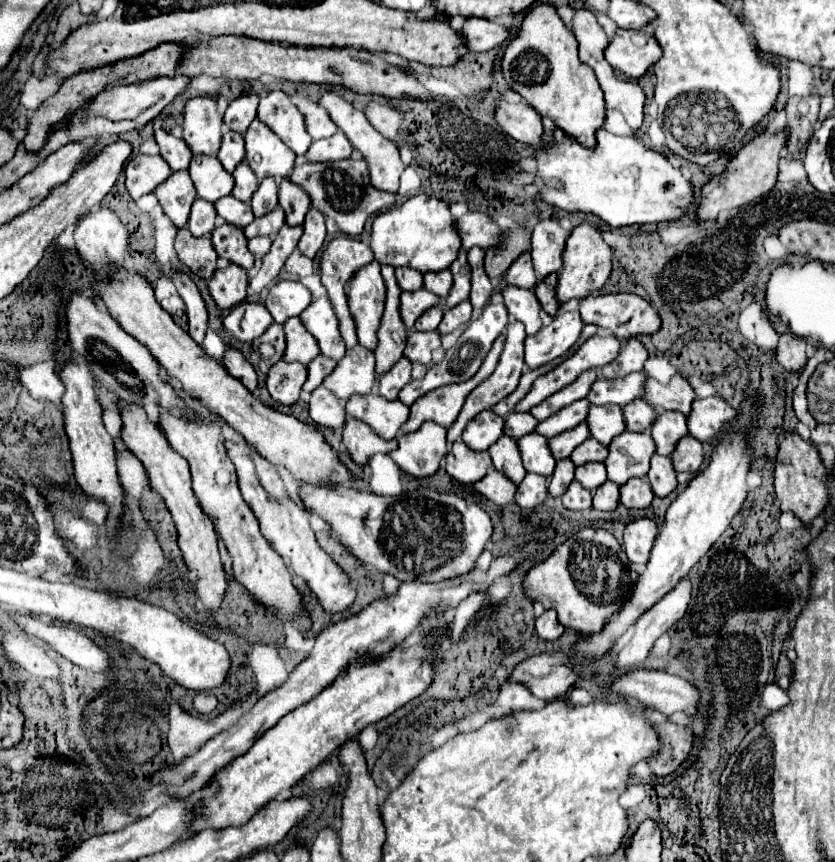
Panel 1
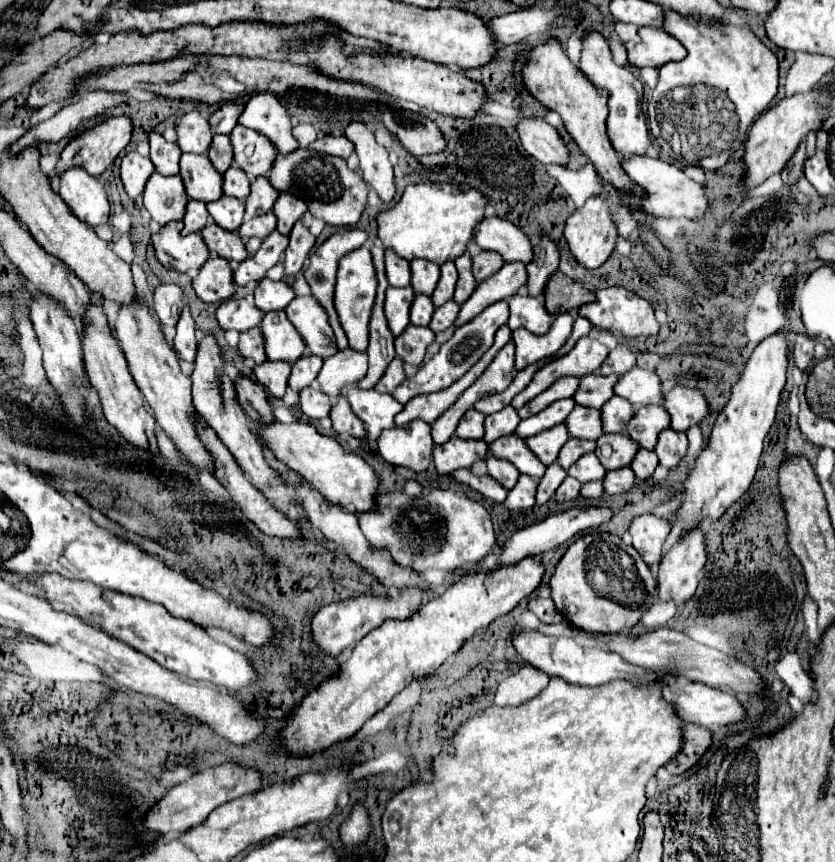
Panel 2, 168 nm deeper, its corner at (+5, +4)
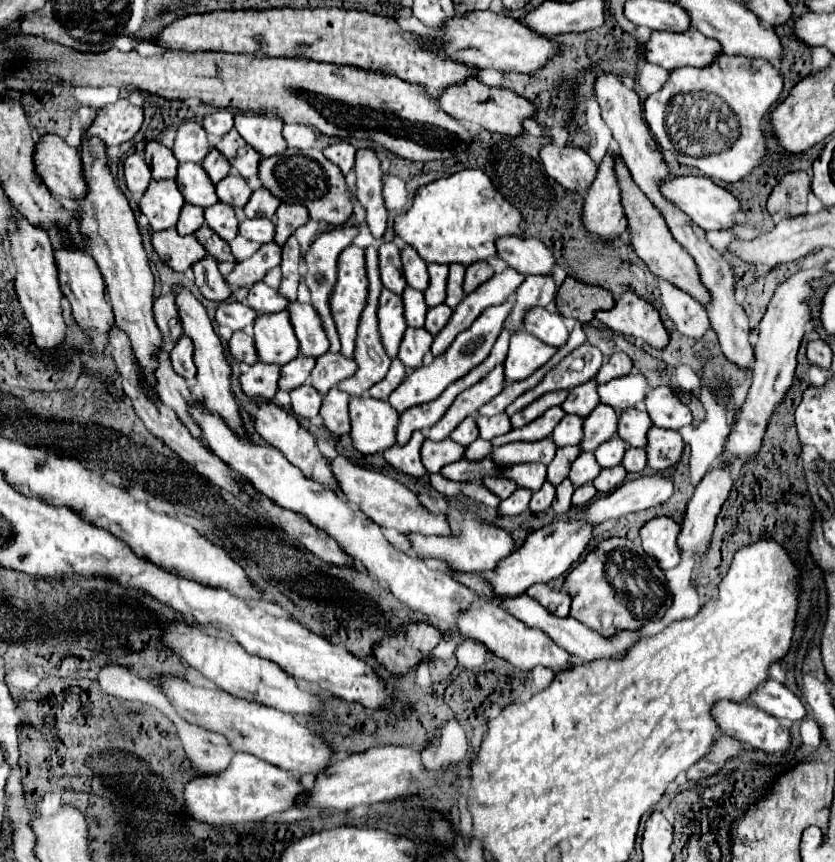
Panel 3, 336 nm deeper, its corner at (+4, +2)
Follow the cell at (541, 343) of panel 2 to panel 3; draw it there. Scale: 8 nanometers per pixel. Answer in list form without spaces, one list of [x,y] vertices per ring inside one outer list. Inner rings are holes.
[[[518,330],[510,338],[510,350],[504,360],[504,374],[508,382],[524,380],[542,364],[546,364],[558,352],[556,346],[546,346],[538,338],[532,338],[526,330]]]

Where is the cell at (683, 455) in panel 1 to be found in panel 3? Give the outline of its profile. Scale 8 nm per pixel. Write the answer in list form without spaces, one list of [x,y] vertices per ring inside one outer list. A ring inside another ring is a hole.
[[[656,426],[650,428],[646,454],[648,454],[648,466],[654,472],[662,472],[674,466],[682,458],[682,450],[684,450],[684,440],[678,432]]]

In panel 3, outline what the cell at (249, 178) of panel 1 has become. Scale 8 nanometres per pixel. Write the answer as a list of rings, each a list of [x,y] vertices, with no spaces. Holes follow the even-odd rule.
[[[226,176],[224,180],[220,180],[216,184],[216,194],[218,194],[220,202],[226,202],[226,204],[230,204],[234,208],[242,208],[248,202],[252,190],[250,190],[250,186],[246,184],[244,178]]]

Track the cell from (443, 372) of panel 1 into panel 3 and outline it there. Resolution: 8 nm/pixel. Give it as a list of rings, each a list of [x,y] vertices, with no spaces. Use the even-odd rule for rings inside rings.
[[[504,302],[504,304],[498,304],[498,306],[492,306],[492,308],[484,310],[484,314],[480,314],[476,318],[476,322],[468,330],[458,334],[458,338],[450,344],[450,348],[444,354],[436,356],[432,364],[420,366],[410,376],[406,376],[406,380],[388,398],[392,408],[396,408],[398,412],[404,412],[404,410],[408,410],[412,406],[418,406],[418,404],[424,404],[424,402],[432,402],[452,382],[456,382],[458,378],[466,376],[474,366],[478,366],[482,360],[486,360],[490,350],[492,350],[492,346],[494,346],[494,342],[496,342],[496,338],[498,338],[498,334],[502,332],[504,320],[508,318],[510,312],[512,312],[512,304],[510,302]]]

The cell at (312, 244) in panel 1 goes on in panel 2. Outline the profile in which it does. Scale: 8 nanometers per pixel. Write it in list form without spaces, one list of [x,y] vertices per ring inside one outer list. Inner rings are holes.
[[[299,220],[289,234],[289,246],[285,250],[285,274],[287,276],[295,276],[301,270],[313,244],[315,244],[315,236]]]

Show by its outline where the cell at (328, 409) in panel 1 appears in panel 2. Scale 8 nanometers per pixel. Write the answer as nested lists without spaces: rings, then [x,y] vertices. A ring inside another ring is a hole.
[[[307,386],[299,392],[299,406],[303,410],[305,416],[309,416],[311,420],[321,420],[325,416],[329,416],[331,410],[331,400],[327,394],[323,394],[317,386]]]

